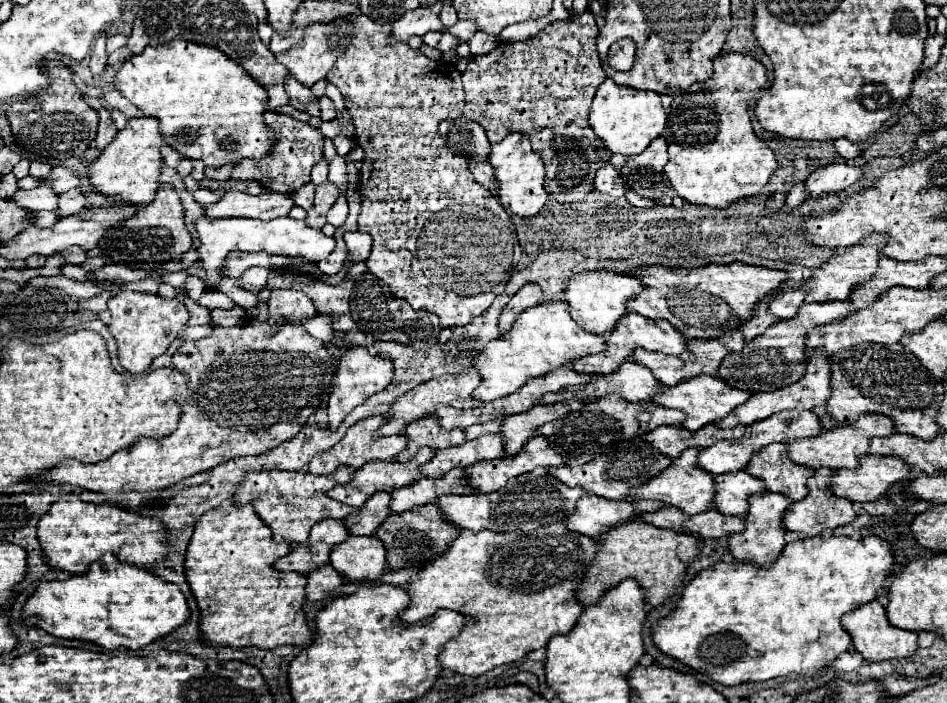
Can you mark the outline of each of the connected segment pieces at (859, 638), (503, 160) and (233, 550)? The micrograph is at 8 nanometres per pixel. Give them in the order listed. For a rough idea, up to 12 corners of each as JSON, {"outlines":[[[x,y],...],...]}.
{"outlines":[[[873,600],[847,612],[843,628],[869,662],[907,658],[917,634],[893,628]],[[527,136],[493,144],[489,162],[507,212],[545,206],[545,166]],[[253,506],[199,518],[187,584],[213,648],[311,644],[307,578]]]}

